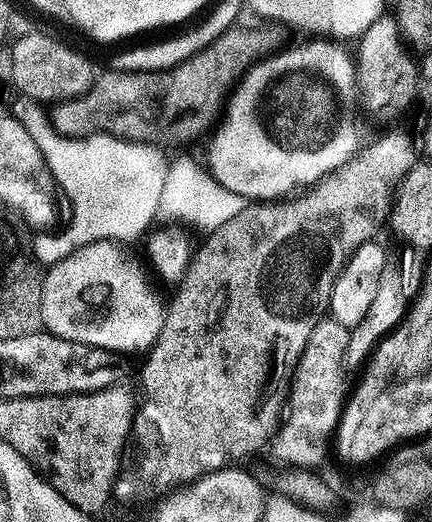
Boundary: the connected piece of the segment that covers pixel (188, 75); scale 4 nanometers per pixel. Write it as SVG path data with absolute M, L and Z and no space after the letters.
M249 17L246 23L232 23L206 47L164 71L110 69L102 75L100 72L93 80L93 95L67 99L52 108L51 125L68 139L102 134L128 139L130 143L166 145L195 138L212 119L217 107L222 106L230 85L272 48L269 47L273 43L272 33L260 31L256 22L256 18Z

